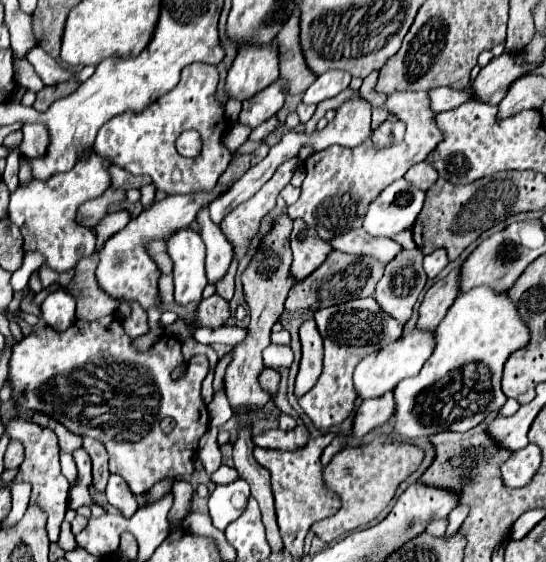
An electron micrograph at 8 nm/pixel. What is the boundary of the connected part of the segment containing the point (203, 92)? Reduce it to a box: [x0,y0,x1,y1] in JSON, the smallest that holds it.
[94,63,232,195]

